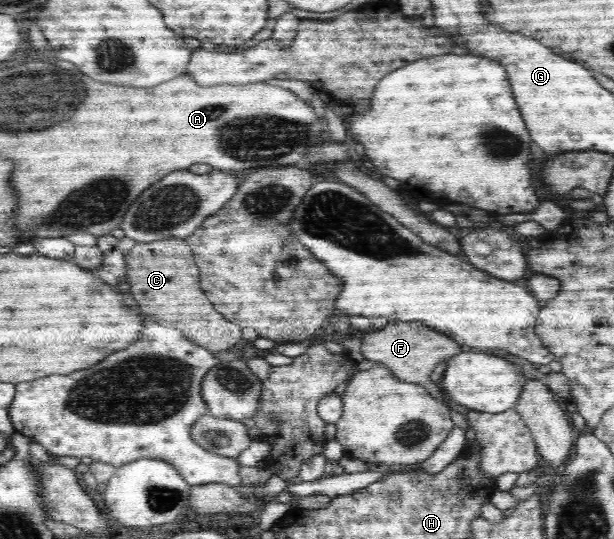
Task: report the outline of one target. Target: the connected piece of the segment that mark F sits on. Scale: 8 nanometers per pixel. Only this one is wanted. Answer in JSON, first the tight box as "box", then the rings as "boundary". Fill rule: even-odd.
{"box":[361,321,461,401],"boundary":[[[416,321],[408,322],[389,322],[382,329],[371,329],[368,332],[364,332],[363,340],[361,341],[362,355],[368,361],[376,361],[378,365],[389,369],[392,375],[399,380],[403,380],[408,383],[417,383],[425,387],[429,393],[432,393],[432,397],[443,401],[443,397],[440,392],[441,387],[437,387],[439,384],[432,383],[430,377],[434,368],[442,359],[448,359],[456,353],[460,353],[461,344],[452,341],[450,337],[438,333],[438,331],[432,331],[428,327],[424,327],[423,323],[416,323]]]}

